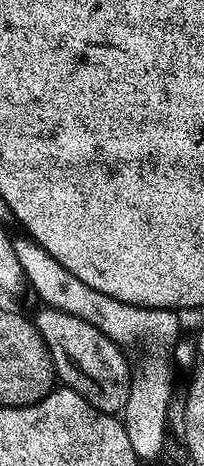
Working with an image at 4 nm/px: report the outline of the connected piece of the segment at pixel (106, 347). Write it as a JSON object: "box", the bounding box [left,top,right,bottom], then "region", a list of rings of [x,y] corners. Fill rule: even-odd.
{"box":[35,307,134,414],"region":[[[42,307],[40,311],[35,316],[35,323],[49,348],[56,379],[64,387],[81,395],[92,408],[110,414],[124,413],[134,374],[130,357],[118,344],[111,342],[107,334],[95,330],[91,322],[83,322],[83,318],[75,318],[75,314],[54,308]]]}

